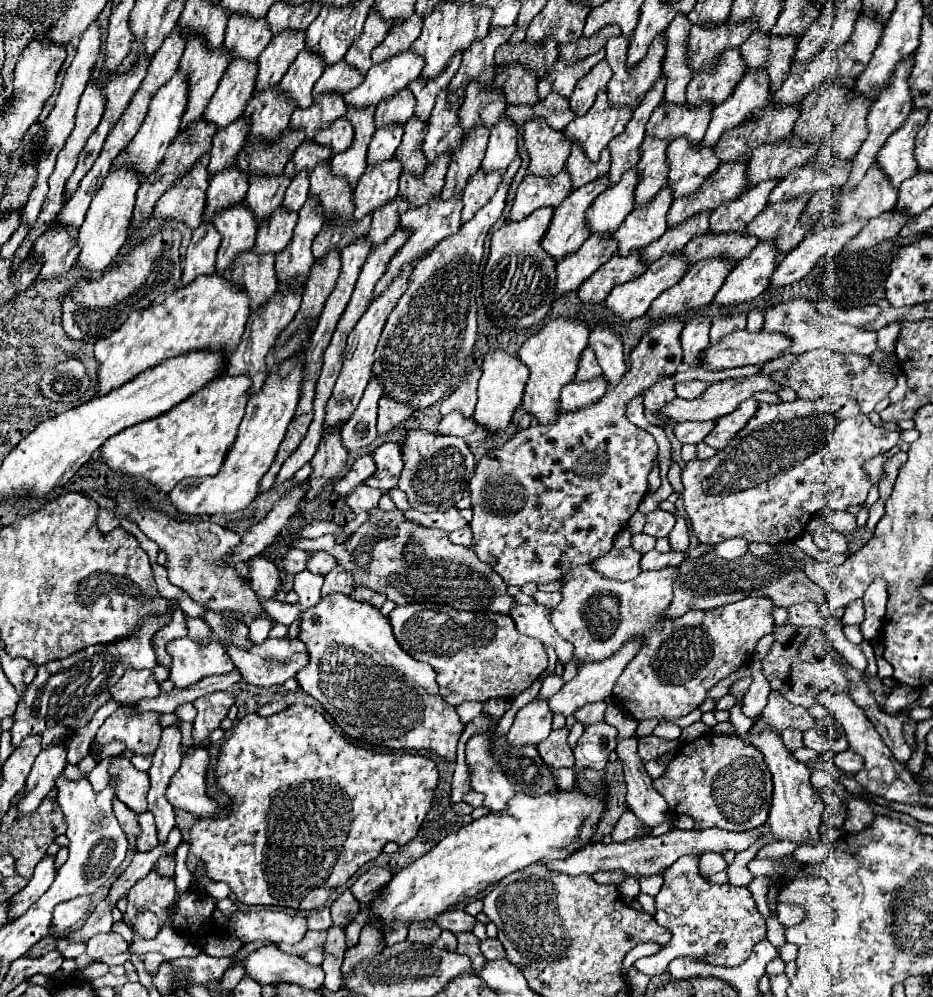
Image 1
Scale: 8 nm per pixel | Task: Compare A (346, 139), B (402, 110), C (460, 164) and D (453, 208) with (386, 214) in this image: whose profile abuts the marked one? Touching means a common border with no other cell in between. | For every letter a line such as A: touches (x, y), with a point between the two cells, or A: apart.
A: apart
B: apart
C: apart
D: touches (400, 215)

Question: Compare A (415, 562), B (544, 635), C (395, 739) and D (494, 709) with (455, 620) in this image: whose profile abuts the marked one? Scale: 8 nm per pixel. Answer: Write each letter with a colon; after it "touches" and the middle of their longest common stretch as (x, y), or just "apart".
A: touches (454, 608)
B: touches (525, 634)
C: touches (419, 661)
D: touches (498, 697)

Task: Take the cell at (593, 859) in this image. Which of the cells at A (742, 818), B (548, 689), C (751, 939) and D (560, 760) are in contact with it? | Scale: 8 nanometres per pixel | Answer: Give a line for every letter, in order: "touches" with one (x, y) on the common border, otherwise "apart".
A: touches (729, 830)
B: apart
C: touches (680, 858)
D: apart

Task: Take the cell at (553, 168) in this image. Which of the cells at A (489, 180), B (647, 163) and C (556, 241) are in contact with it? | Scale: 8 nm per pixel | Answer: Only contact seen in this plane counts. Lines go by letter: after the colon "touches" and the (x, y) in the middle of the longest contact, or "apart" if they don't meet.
A: apart
B: apart
C: apart

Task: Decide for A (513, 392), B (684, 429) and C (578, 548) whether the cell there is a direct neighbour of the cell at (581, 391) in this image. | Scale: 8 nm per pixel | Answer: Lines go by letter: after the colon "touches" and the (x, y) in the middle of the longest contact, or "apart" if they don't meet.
A: apart
B: apart
C: touches (586, 405)

